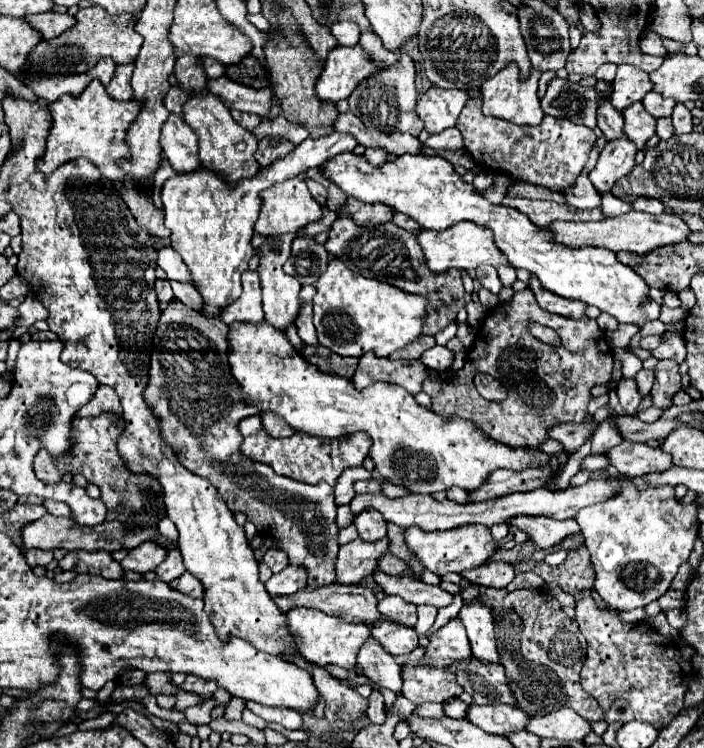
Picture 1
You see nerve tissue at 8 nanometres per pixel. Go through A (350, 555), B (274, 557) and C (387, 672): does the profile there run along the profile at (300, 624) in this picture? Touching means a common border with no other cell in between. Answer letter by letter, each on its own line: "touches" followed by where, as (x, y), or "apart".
A: apart
B: apart
C: touches (360, 647)

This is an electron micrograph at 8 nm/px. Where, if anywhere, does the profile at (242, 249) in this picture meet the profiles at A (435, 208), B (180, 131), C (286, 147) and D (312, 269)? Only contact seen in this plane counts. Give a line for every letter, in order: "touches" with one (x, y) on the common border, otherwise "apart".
A: touches (335, 156)
B: touches (189, 170)
C: touches (279, 158)
D: apart

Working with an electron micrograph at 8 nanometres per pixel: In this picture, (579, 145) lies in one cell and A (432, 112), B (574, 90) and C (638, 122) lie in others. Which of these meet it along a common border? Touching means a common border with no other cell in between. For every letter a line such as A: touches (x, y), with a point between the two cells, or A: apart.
A: touches (461, 111)
B: touches (569, 120)
C: apart

